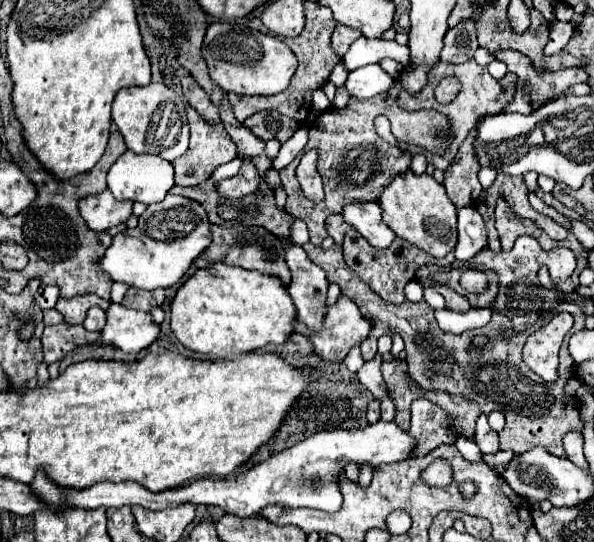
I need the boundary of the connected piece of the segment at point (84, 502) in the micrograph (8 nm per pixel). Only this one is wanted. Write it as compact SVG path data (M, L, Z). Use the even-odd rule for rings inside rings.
M379 421L375 425L367 425L365 429L341 429L341 431L323 431L317 433L291 449L285 449L279 455L269 457L267 461L259 463L257 467L225 477L225 479L197 479L191 485L167 489L153 493L133 481L125 483L97 483L93 487L87 487L85 491L65 491L65 487L49 485L49 479L45 479L45 471L37 471L33 483L33 491L41 495L41 499L49 499L49 503L57 503L57 499L69 499L69 503L77 503L81 509L97 509L97 507L123 507L123 505L141 505L145 509L167 509L177 507L185 501L191 503L205 503L205 505L219 505L225 513L235 517L253 517L261 513L267 505L285 505L289 509L297 507L309 507L309 509L321 509L327 513L339 511L343 503L343 495L339 491L339 477L343 475L345 467L349 463L355 463L357 467L369 465L377 469L385 463L395 463L407 459L411 453L415 441L409 433L401 431L395 423Z

